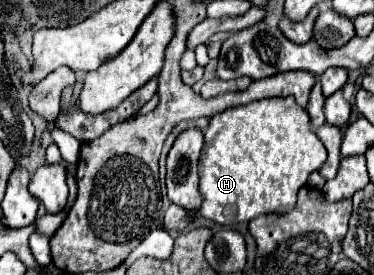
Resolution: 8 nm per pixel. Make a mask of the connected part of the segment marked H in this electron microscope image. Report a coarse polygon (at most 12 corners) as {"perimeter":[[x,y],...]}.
{"perimeter":[[291,96],[211,116],[201,210],[163,230],[287,212],[327,160]]}

